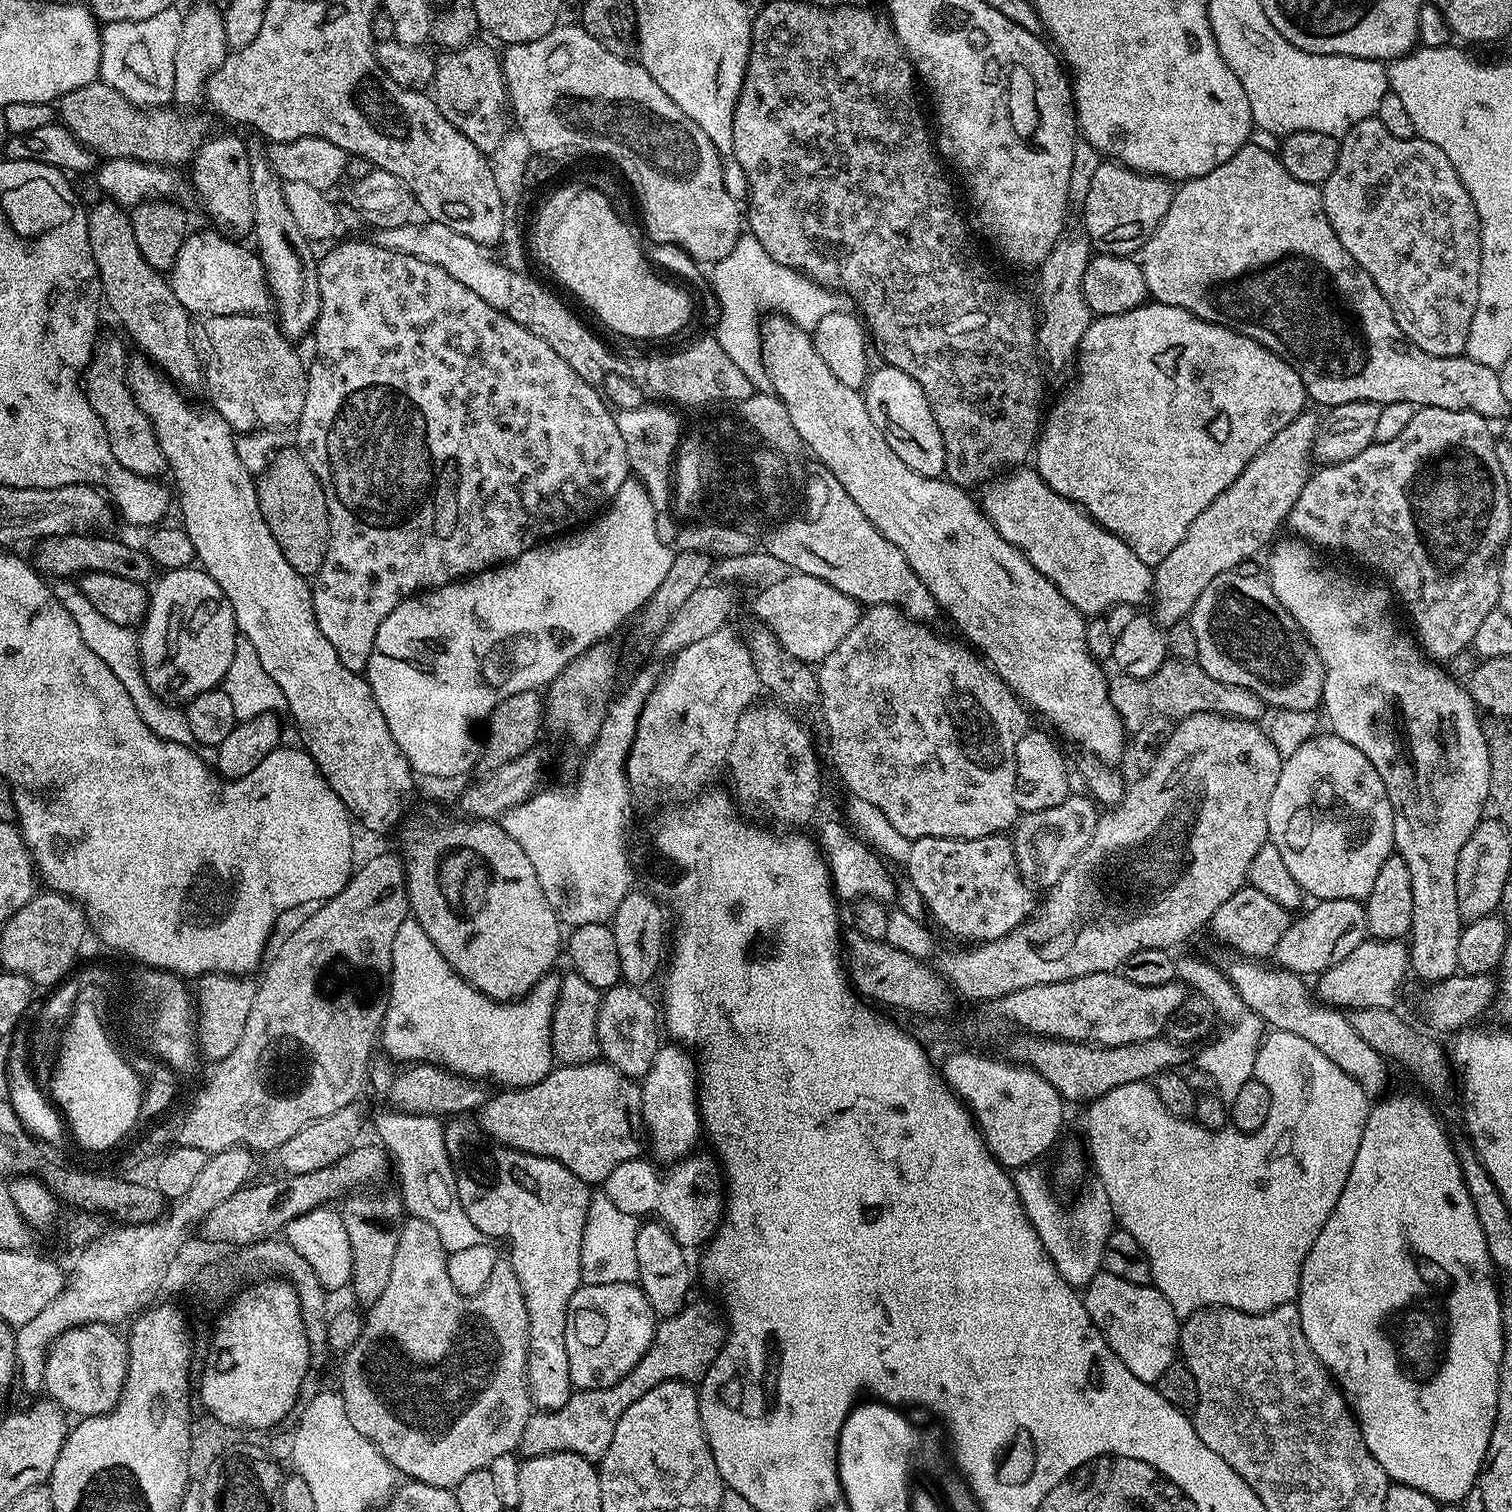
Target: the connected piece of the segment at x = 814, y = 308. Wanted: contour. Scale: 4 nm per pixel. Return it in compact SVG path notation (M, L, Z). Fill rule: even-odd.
M751 234L741 235L739 242L717 264L711 265L710 283L716 293L718 319L714 339L734 361L734 366L750 378L753 389L760 394L772 392L770 374L764 369L764 354L760 345L760 326L765 314L788 317L800 328L809 330L818 326L826 314L834 314L845 307L845 297L835 290L823 288L803 272L795 272L776 264L762 248L762 242ZM764 312L764 313L763 313ZM761 315L761 316L760 316Z

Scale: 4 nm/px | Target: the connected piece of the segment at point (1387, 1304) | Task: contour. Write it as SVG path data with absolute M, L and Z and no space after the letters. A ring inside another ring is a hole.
M1392 1096L1389 1100L1383 1100L1376 1102L1381 1104L1371 1105L1366 1130L1362 1130L1362 1142L1358 1142L1358 1154L1354 1154L1354 1166L1350 1166L1350 1178L1346 1178L1346 1186L1342 1186L1342 1198L1338 1198L1338 1206L1334 1206L1330 1218L1326 1218L1322 1234L1314 1238L1314 1246L1310 1254L1306 1254L1298 1297L1302 1334L1306 1334L1310 1350L1314 1350L1314 1354L1327 1368L1328 1375L1343 1392L1370 1454L1374 1454L1389 1481L1414 1486L1414 1490L1430 1494L1430 1498L1441 1504L1458 1504L1463 1502L1472 1488L1477 1487L1480 1467L1484 1464L1498 1414L1506 1308L1500 1305L1500 1292L1492 1277L1494 1265L1486 1246L1486 1234L1482 1234L1482 1222L1478 1222L1474 1202L1464 1185L1460 1160L1456 1157L1453 1141L1448 1141L1447 1130L1440 1125L1435 1110L1416 1096Z

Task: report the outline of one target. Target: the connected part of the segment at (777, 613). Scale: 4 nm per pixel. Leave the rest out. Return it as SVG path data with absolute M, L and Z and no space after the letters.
M785 574L779 580L765 583L760 590L756 596L756 616L760 624L776 636L794 659L809 666L819 665L829 656L834 646L854 630L862 615L862 605L858 601L810 574Z

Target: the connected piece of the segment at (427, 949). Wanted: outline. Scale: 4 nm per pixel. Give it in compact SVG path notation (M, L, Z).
M407 918L398 927L394 937L392 985L390 1002L384 1015L384 1025L380 1027L379 1043L396 1060L434 1064L479 1080L500 1084L501 1089L525 1088L542 1082L554 1067L552 1054L552 1019L556 1009L556 999L560 996L561 977L556 974L543 976L530 991L519 1000L501 1002L490 999L466 981L438 954L438 946L426 938L422 926L416 919Z

